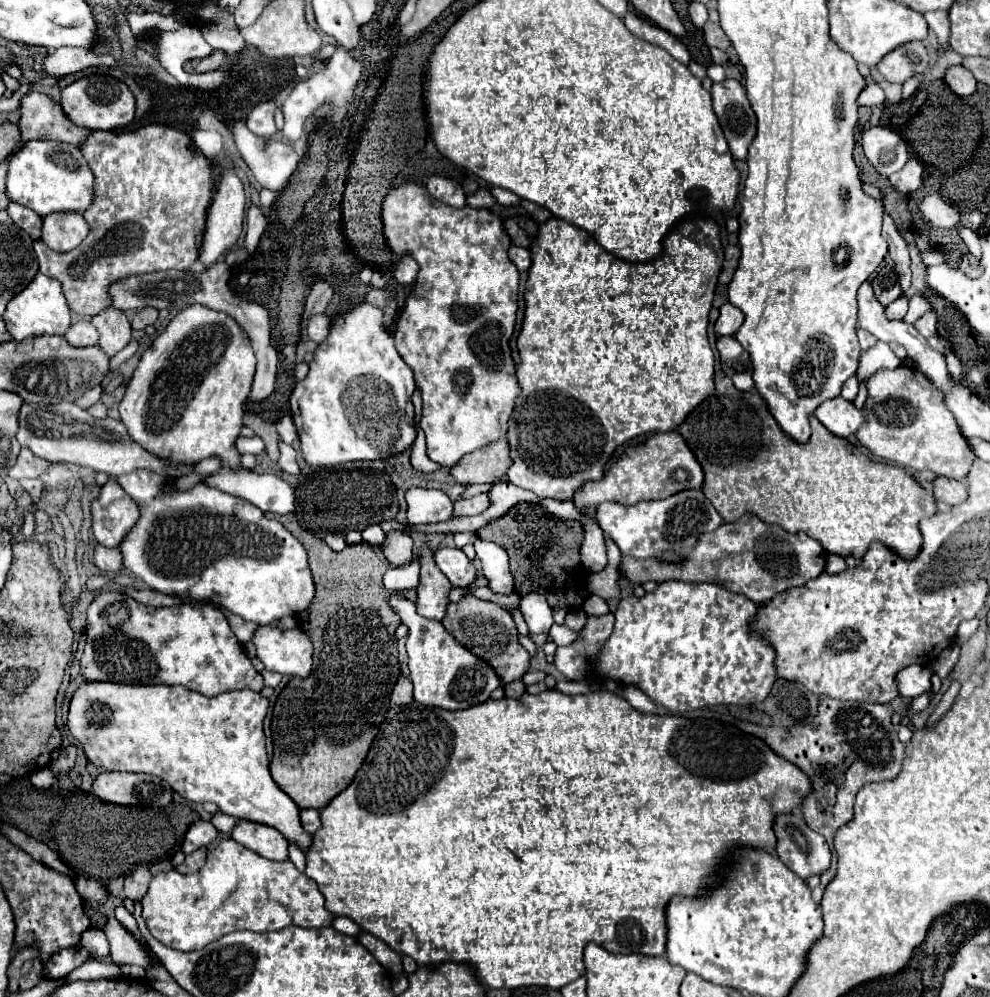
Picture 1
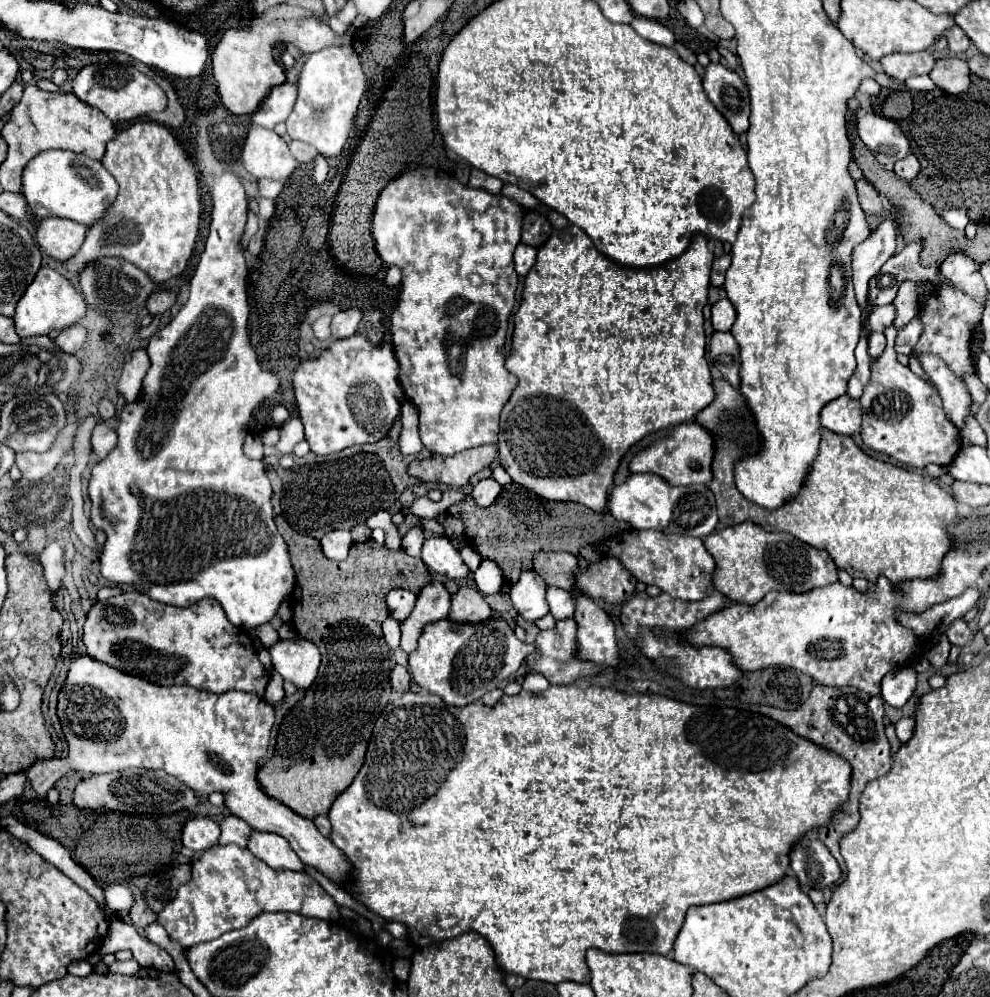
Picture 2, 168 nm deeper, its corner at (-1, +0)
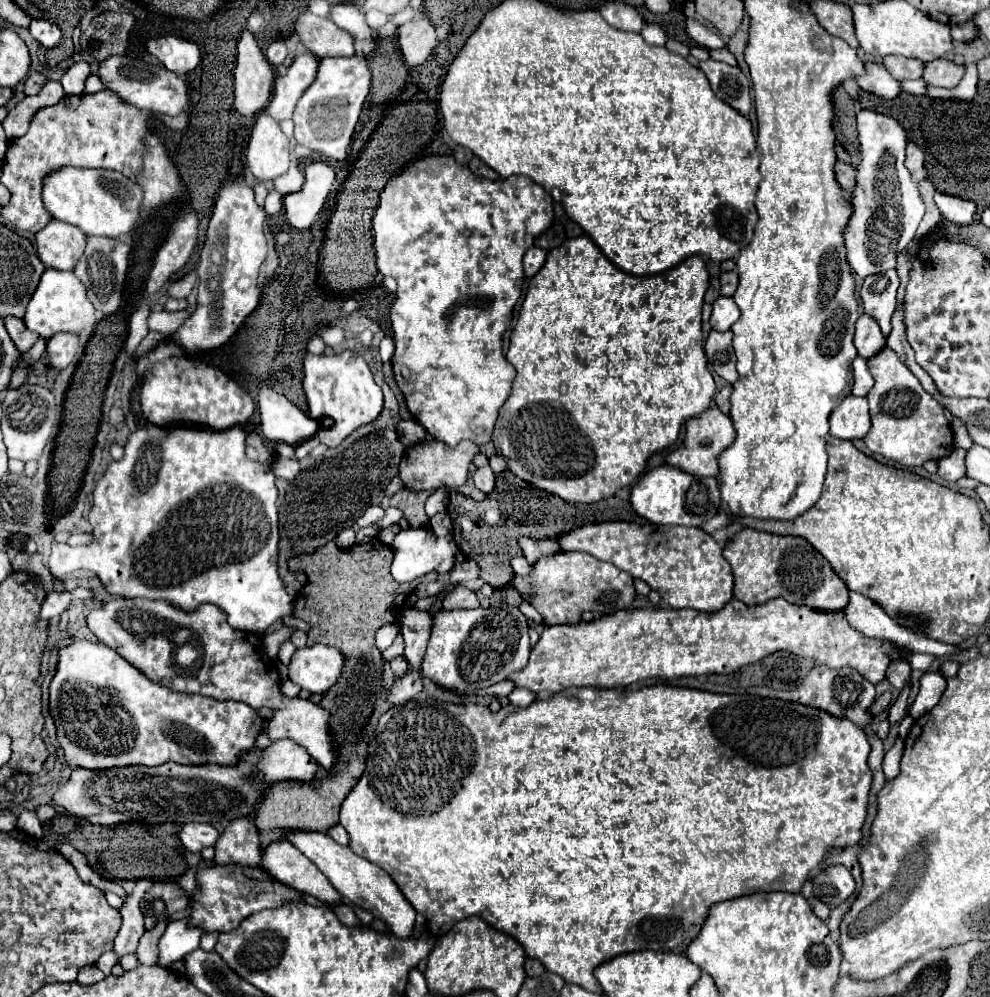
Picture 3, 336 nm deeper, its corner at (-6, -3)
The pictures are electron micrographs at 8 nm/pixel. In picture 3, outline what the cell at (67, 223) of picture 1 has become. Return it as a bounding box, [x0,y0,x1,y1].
[36,219,86,271]

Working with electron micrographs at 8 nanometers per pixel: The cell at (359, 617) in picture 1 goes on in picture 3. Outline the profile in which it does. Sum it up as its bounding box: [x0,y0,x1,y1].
[256,539,404,847]

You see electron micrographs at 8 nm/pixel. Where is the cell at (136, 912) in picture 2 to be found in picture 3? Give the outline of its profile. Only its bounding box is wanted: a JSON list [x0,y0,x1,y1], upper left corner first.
[138,921,166,965]

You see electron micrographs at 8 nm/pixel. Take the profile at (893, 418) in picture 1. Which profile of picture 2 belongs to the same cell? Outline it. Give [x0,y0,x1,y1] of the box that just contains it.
[861,326,961,468]

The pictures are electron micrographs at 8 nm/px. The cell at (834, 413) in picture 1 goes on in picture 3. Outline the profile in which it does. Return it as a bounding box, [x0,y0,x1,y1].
[830,395,870,439]

